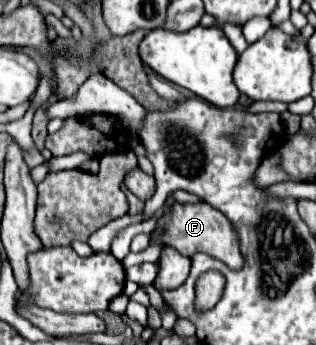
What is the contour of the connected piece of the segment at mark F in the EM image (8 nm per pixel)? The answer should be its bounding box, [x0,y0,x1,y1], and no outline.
[155,202,243,268]

